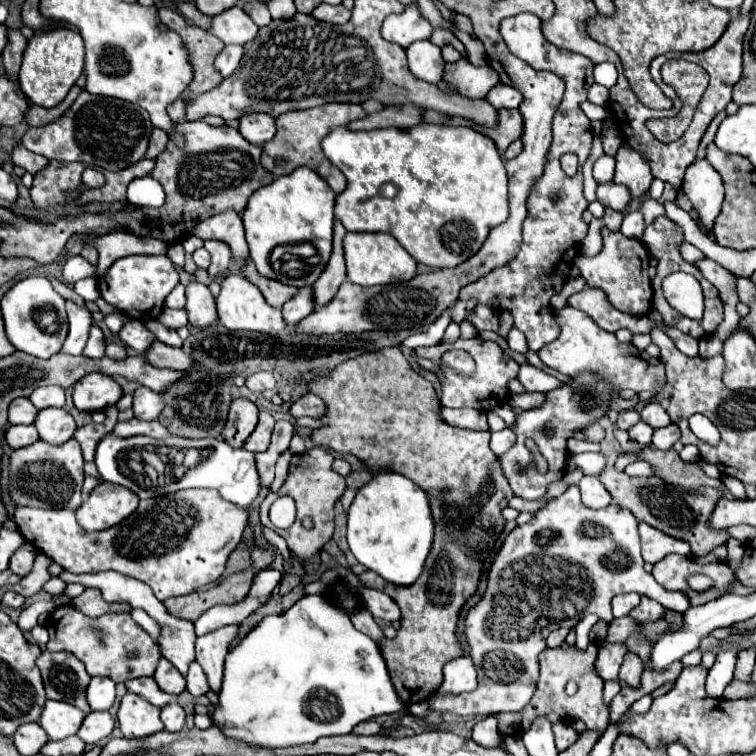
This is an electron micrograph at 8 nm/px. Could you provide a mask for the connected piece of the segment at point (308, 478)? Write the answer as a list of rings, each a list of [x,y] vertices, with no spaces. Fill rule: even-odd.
[[[311,448],[303,454],[295,454],[291,458],[291,466],[289,466],[289,474],[287,474],[285,484],[279,488],[277,494],[267,494],[267,498],[261,504],[261,524],[265,524],[267,528],[271,528],[279,536],[283,536],[289,552],[293,556],[301,558],[301,560],[309,560],[315,554],[319,554],[323,550],[323,546],[333,536],[333,528],[335,528],[335,524],[333,524],[333,504],[341,498],[341,494],[345,490],[345,478],[341,474],[333,472],[331,464],[333,464],[333,454],[329,450],[323,450],[323,448]],[[283,494],[291,496],[297,502],[297,520],[287,530],[275,528],[273,522],[269,520],[269,506]],[[305,516],[309,516],[313,520],[313,528],[309,528],[309,530],[301,524],[301,520]]]

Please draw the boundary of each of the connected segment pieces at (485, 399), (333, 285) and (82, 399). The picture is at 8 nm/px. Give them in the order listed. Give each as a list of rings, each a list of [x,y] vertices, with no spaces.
[[[473,338],[473,340],[459,340],[455,344],[437,344],[437,346],[431,346],[431,348],[417,348],[415,354],[419,358],[431,360],[431,362],[441,362],[443,352],[453,350],[453,348],[469,350],[473,360],[477,362],[477,372],[471,378],[461,378],[451,368],[443,368],[443,372],[439,372],[439,380],[441,380],[441,386],[443,386],[441,404],[449,406],[449,408],[473,408],[473,410],[479,410],[479,412],[489,412],[495,406],[499,406],[499,402],[505,404],[507,398],[509,398],[509,380],[517,378],[519,364],[513,362],[511,358],[505,358],[499,344],[489,342],[489,340],[481,340],[481,338]]]
[[[341,222],[334,223],[331,260],[327,262],[327,268],[323,270],[323,274],[313,284],[313,294],[315,294],[313,302],[315,302],[315,306],[329,304],[331,298],[337,294],[339,286],[347,280],[345,258],[343,258],[343,236],[345,236],[345,232],[347,230],[343,228]]]
[[[87,374],[73,386],[73,404],[81,412],[107,410],[115,406],[121,396],[121,386],[103,374]]]

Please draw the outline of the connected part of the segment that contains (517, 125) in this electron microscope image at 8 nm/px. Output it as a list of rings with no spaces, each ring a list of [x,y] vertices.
[[[503,108],[503,110],[499,110],[499,126],[495,130],[489,130],[487,134],[489,134],[489,138],[495,140],[499,152],[503,156],[507,146],[523,136],[523,116],[519,114],[517,108],[513,108],[513,110]]]

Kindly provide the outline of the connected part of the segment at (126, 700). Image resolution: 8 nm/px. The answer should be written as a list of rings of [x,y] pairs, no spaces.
[[[127,692],[117,710],[117,722],[125,738],[145,738],[163,730],[163,722],[159,720],[159,708]]]

